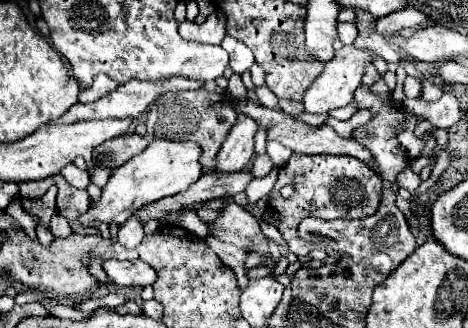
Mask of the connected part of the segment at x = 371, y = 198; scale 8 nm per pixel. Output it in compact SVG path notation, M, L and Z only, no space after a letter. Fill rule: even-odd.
M294 153L290 161L280 167L278 181L270 193L268 205L278 211L278 231L282 239L288 243L294 255L308 255L314 245L298 237L296 229L304 217L322 217L322 219L364 219L376 213L378 203L382 197L382 179L364 162L354 157L312 157L312 155L298 155ZM292 185L292 197L284 199L280 195L280 187Z

